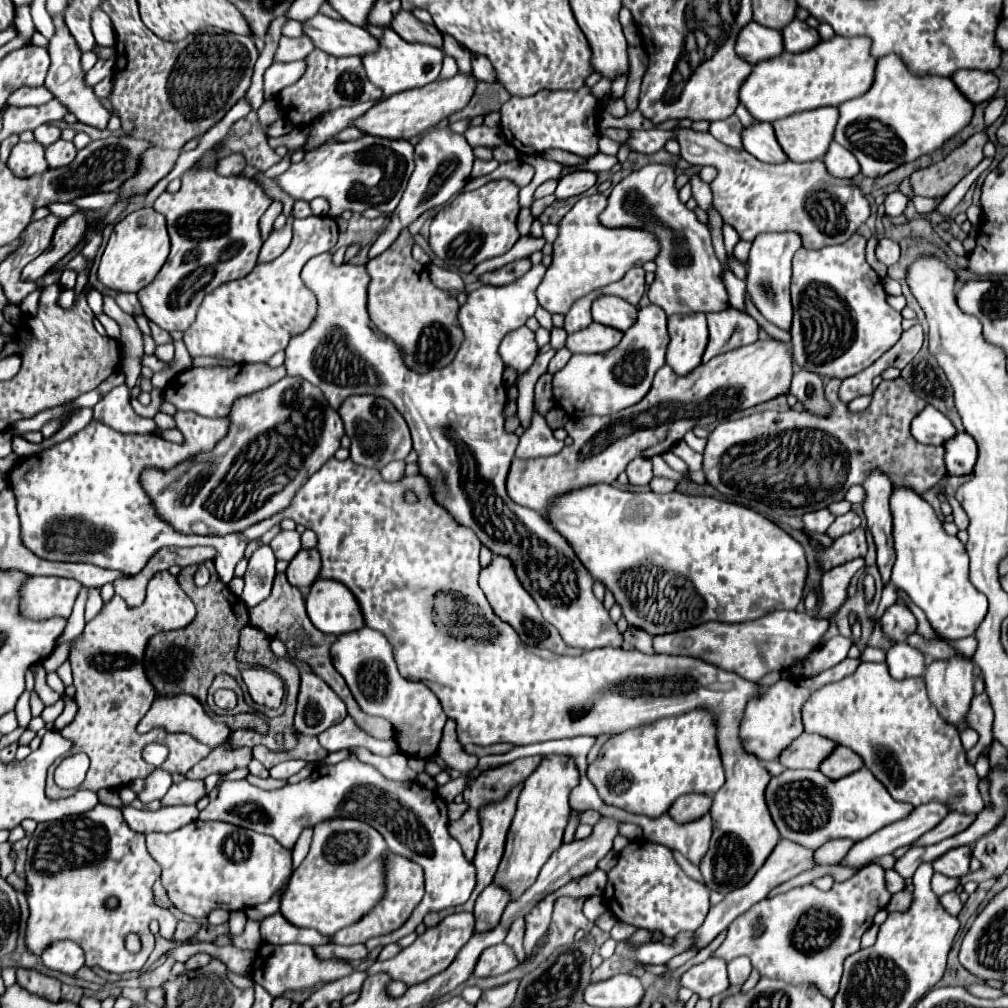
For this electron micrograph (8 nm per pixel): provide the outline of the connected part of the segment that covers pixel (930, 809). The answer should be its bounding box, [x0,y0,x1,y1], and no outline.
[839,800,947,868]

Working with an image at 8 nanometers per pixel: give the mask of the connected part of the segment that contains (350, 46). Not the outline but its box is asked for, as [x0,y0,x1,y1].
[303,14,379,56]

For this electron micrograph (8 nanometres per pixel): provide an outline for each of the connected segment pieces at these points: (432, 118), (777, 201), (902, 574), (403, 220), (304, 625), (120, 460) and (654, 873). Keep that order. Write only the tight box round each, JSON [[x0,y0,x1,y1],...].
[[355,72,479,140],[675,128,871,248],[877,484,987,640],[369,128,475,258],[249,574,393,740],[9,412,249,584],[603,840,709,936]]

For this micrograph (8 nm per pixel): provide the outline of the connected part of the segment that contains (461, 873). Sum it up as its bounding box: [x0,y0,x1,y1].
[199,756,475,950]

